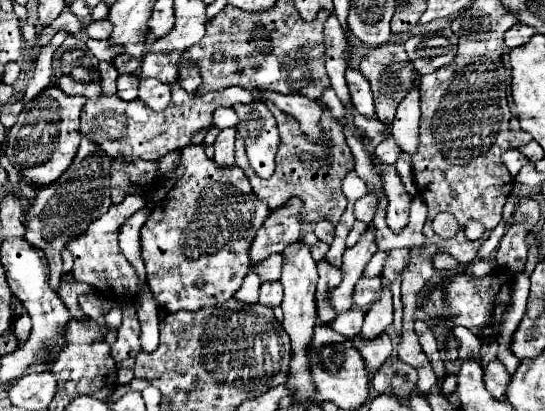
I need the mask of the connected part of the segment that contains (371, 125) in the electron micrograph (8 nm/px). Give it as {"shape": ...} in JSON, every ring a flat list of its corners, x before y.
{"shape":[[355,111,355,125,361,129,361,131,367,131,367,137,377,145,379,141,383,141,383,123,377,121,377,119,367,119,363,115,359,115]]}

